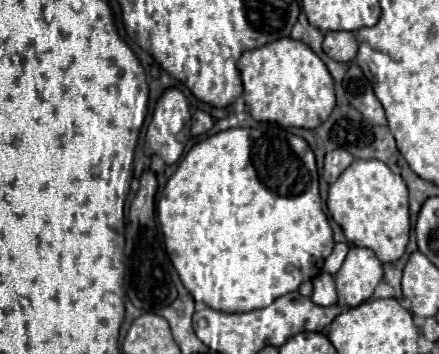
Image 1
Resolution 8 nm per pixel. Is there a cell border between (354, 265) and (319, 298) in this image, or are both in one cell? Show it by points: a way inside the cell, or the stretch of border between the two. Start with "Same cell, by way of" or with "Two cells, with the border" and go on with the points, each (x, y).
Two cells, with the border (334, 275), (338, 294), (338, 304)

